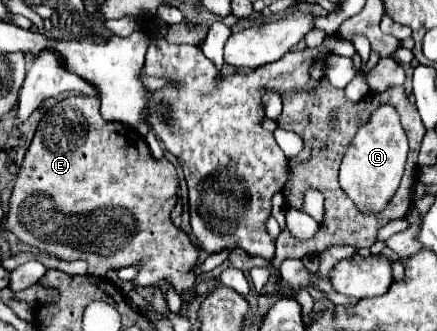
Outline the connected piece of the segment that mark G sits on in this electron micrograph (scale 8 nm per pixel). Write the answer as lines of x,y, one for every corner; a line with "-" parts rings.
384,105
370,117
370,121
364,127
358,129
340,165
340,185
362,213
378,213
386,207
386,203
392,199
392,195
400,185
406,155
408,155
408,137
402,131
398,113
394,107

